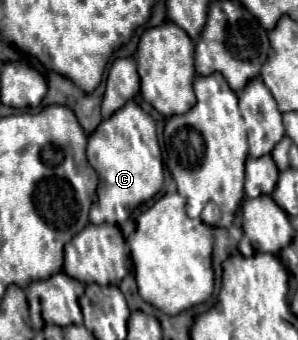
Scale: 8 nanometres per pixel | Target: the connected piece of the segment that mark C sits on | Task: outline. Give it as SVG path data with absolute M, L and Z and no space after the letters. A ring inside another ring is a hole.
M127 101L111 119L101 121L101 125L89 135L87 143L89 165L99 175L97 199L91 205L91 223L121 225L132 213L131 209L155 197L163 185L163 159L157 143L155 121L145 113L135 101Z

